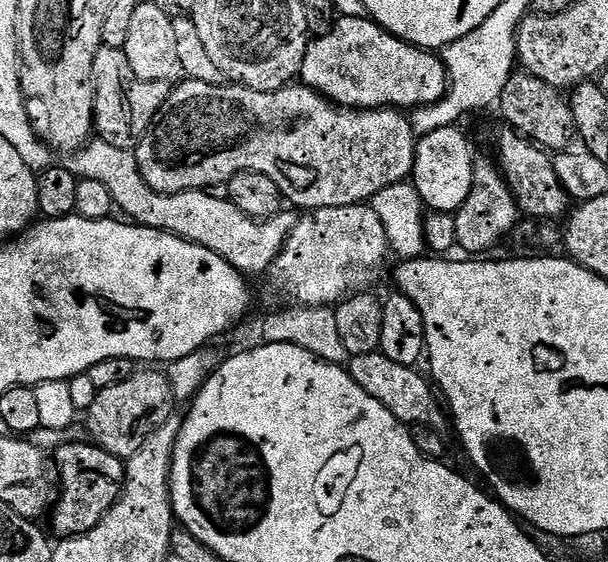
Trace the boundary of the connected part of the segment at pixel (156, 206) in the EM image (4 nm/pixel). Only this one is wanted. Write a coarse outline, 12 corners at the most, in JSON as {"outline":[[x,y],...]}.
{"outline":[[94,138],[72,156],[134,224],[268,272],[298,216],[247,217],[208,190],[164,195],[136,154]]}

